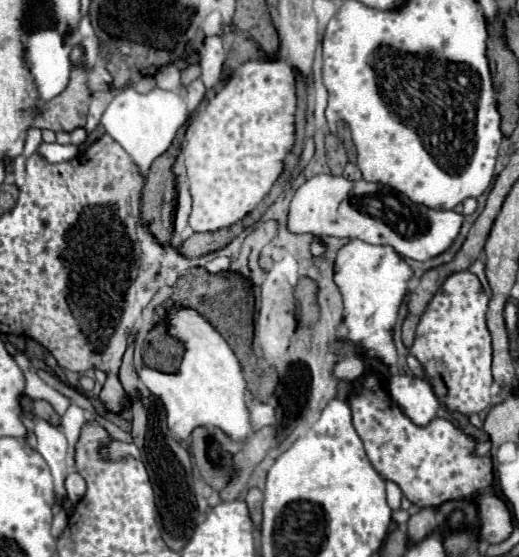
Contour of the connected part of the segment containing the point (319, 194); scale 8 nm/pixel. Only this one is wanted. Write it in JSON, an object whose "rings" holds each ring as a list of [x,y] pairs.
{"rings":[[[316,175],[308,179],[292,197],[288,229],[292,233],[332,235],[360,239],[372,245],[390,245],[402,257],[428,261],[444,253],[460,233],[464,215],[446,209],[428,209],[394,191],[388,185],[360,181],[348,181],[336,175]]]}

